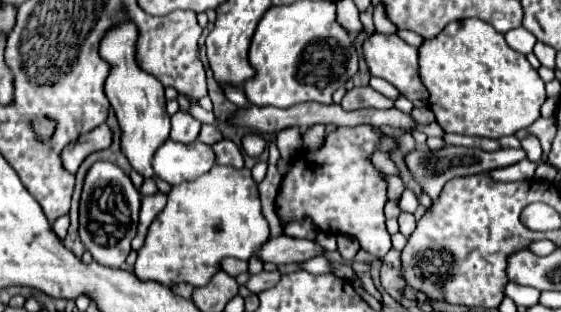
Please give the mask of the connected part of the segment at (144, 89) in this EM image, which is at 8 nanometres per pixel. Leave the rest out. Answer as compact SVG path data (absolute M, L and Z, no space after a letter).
M132 22L114 26L106 34L106 38L102 38L100 56L108 60L112 66L110 76L106 80L106 96L120 124L122 154L138 174L142 174L144 178L156 178L152 168L152 158L160 148L160 144L168 140L170 116L166 114L164 86L152 74L146 74L138 68L134 60L134 46L136 46L136 28Z

